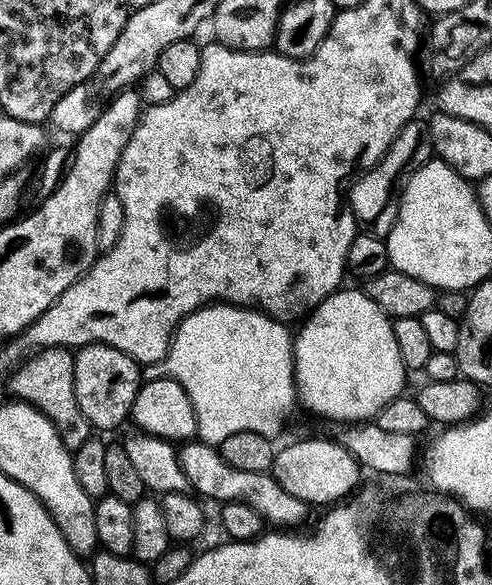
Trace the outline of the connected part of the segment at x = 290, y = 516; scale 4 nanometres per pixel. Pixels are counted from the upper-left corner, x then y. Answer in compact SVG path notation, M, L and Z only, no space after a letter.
M189 442L180 449L183 470L187 470L190 487L206 501L226 504L246 504L262 516L266 525L277 530L297 530L311 512L310 505L305 504L295 494L287 494L283 486L268 472L248 473L237 470L226 462L220 451L212 444Z

